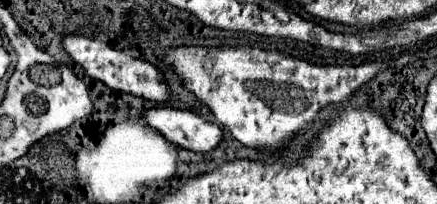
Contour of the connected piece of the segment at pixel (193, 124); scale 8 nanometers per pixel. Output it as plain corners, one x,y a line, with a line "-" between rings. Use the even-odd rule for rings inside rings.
170,107
148,109
144,111
144,121
168,141
196,153
210,153
222,143
222,129
192,111

